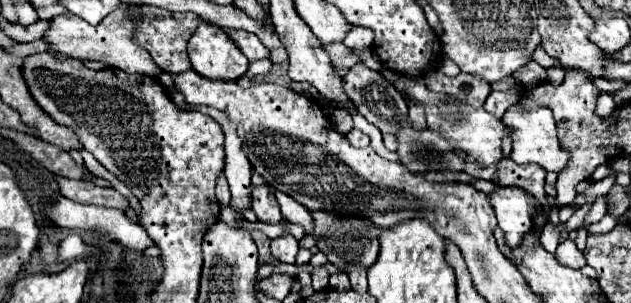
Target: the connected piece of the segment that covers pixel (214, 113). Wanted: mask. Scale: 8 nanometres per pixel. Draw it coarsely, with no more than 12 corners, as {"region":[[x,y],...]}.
{"region":[[187,104],[181,108],[207,114],[225,134],[225,170],[231,208],[237,220],[251,208],[251,166],[241,150],[235,122],[215,108]]}

